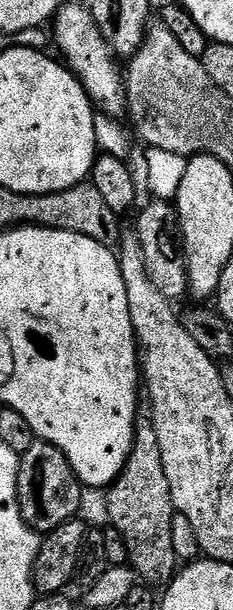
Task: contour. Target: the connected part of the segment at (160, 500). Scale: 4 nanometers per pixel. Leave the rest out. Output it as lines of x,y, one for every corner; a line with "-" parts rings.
140,414
136,417
136,432
132,438
132,452
126,458
116,483
107,489
107,523
117,528
128,551
128,564
145,585
167,585
178,571
178,561
174,554
174,541
170,538
170,522
174,515
170,482
166,482
166,470
162,466
162,450
158,450
158,430
154,430
152,417

